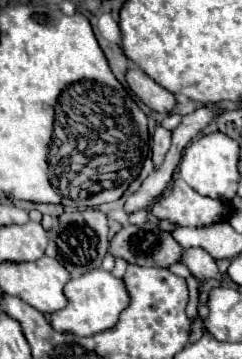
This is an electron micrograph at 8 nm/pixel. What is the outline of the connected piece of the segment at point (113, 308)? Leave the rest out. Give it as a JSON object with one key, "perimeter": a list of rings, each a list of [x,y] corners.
{"perimeter":[[[101,267],[81,275],[77,279],[71,279],[65,285],[65,295],[69,299],[67,307],[51,313],[49,323],[53,325],[55,331],[73,333],[73,335],[81,335],[81,337],[89,337],[89,335],[97,335],[107,329],[113,329],[117,325],[119,313],[131,303],[131,297],[129,297],[129,291],[127,291],[123,279],[115,277],[113,273],[109,273]]]}

